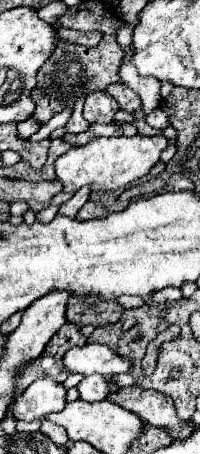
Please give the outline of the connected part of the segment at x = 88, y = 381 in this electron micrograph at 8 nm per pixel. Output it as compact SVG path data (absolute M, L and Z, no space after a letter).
M100 374L86 376L86 378L78 384L78 390L80 390L80 398L86 400L86 402L102 402L102 400L104 400L104 394L108 396L106 380L104 380Z

